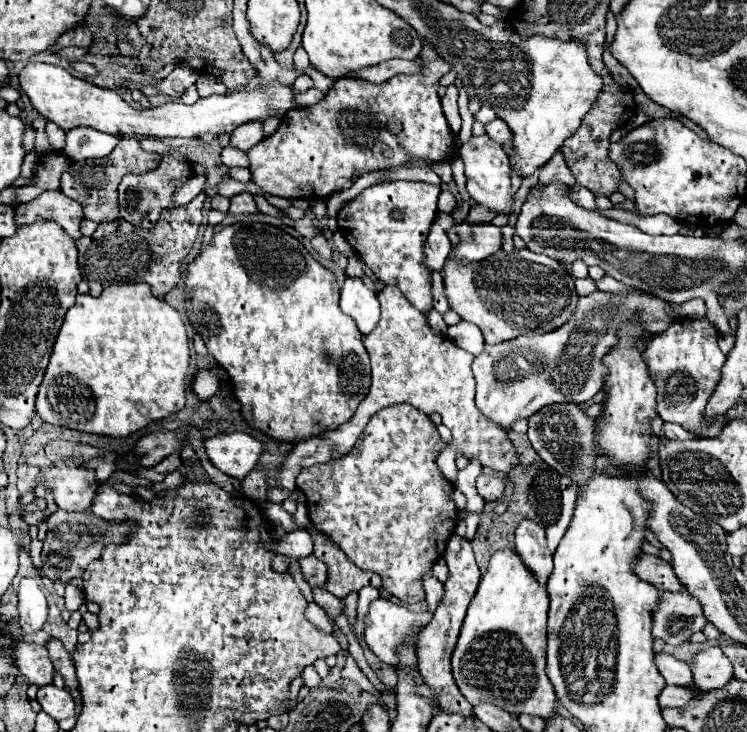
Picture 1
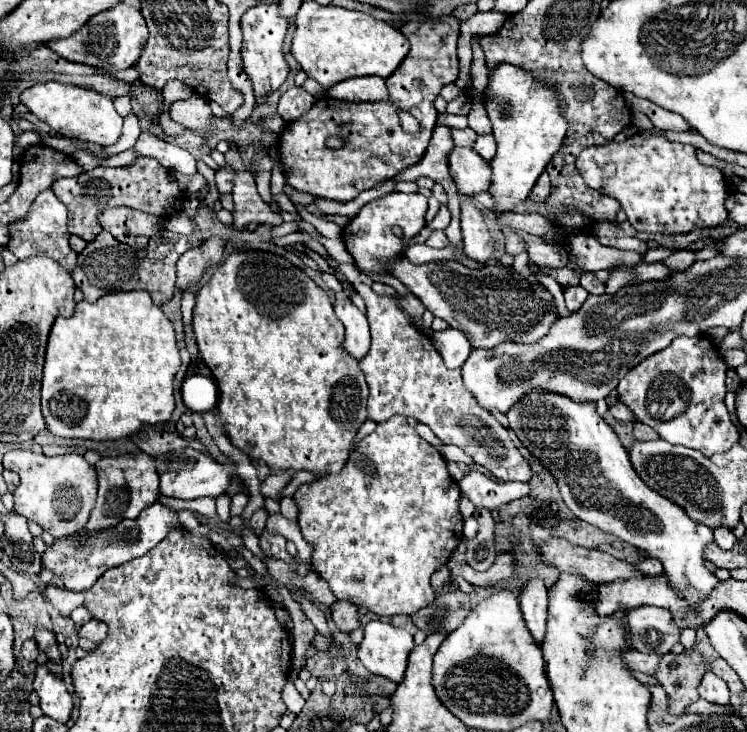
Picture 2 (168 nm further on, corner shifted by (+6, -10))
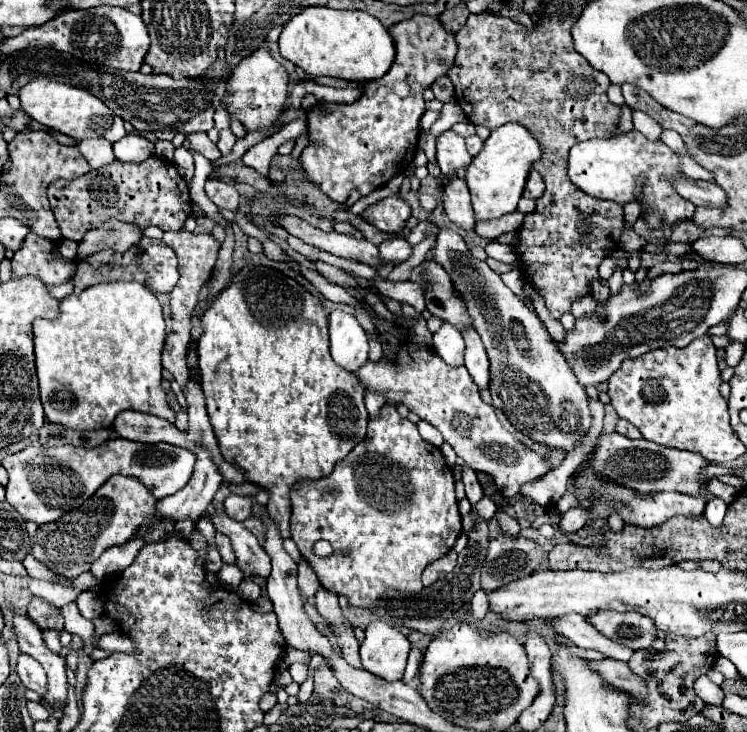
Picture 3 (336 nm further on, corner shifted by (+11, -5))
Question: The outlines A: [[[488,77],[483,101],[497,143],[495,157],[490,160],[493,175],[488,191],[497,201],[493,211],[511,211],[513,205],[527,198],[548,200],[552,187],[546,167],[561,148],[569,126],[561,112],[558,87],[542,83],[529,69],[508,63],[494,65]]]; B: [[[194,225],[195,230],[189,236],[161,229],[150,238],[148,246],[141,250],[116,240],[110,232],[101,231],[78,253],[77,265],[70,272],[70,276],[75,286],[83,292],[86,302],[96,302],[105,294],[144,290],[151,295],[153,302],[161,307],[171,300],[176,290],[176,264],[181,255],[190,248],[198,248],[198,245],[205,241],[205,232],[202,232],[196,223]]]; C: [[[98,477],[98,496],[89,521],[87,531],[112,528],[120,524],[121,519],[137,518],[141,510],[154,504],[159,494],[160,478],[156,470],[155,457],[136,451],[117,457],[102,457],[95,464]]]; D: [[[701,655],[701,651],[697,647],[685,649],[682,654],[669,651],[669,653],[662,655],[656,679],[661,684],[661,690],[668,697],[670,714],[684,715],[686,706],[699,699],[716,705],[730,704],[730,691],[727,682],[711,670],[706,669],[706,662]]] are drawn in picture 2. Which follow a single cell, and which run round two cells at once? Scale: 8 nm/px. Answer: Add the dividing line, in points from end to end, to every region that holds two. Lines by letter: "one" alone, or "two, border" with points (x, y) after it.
A: two, border (545, 171), (536, 179), (528, 193), (528, 197)
B: one
C: one
D: two, border (706, 669), (697, 687), (697, 693), (700, 698)

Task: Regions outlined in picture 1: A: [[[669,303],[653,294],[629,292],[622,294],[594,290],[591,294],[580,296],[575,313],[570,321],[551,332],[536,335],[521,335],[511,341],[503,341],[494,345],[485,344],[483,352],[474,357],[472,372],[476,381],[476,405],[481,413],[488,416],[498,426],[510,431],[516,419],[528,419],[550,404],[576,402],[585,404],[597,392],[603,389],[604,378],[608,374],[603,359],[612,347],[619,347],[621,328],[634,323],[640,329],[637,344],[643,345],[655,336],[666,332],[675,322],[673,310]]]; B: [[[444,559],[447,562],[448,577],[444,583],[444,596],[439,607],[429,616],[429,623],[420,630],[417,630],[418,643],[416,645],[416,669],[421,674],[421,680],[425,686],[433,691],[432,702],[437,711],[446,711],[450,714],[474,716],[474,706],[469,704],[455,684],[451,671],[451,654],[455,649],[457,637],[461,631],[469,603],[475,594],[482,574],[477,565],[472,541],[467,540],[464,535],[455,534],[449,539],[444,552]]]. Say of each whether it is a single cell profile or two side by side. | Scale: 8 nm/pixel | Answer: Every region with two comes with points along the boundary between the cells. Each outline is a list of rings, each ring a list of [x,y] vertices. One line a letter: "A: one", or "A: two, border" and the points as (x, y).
A: one
B: one

